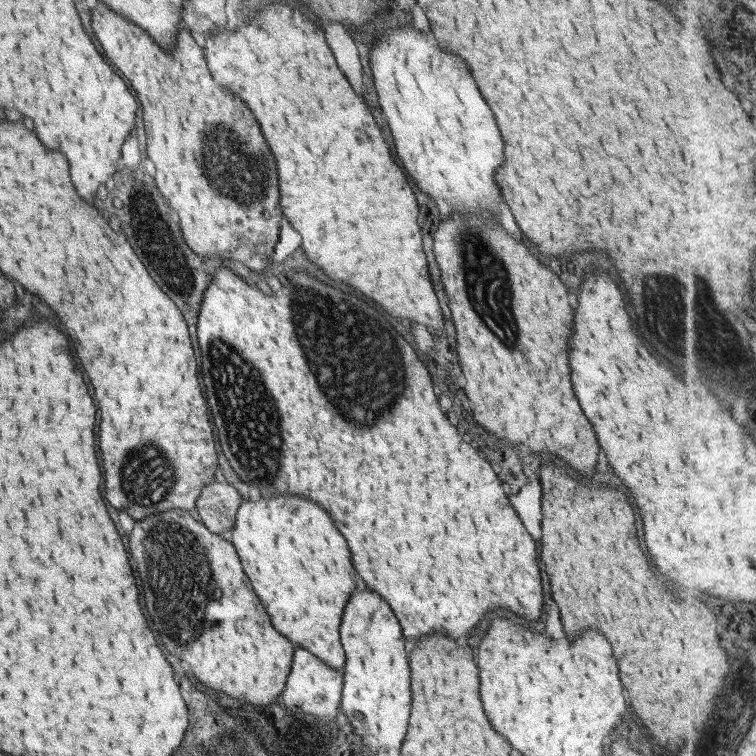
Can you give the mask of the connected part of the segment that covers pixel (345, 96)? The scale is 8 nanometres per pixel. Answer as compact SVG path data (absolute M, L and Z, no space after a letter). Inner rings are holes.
M276 2L272 6L268 6L266 10L262 10L256 18L252 18L242 30L234 29L223 30L215 29L208 31L208 40L206 42L206 60L208 68L214 76L216 82L220 82L222 86L228 86L232 92L236 92L244 104L252 110L252 114L256 116L262 134L276 158L276 168L278 168L278 178L280 178L280 208L286 220L294 226L294 230L302 236L302 250L306 254L306 258L314 264L320 264L318 268L334 282L346 282L350 288L354 288L356 292L364 294L366 298L372 298L374 302L380 302L378 306L382 306L386 312L390 312L394 318L416 318L414 322L424 324L429 332L443 332L444 320L443 312L439 305L439 300L432 282L430 282L430 274L428 274L428 262L426 262L426 254L422 248L422 233L420 232L420 224L418 223L418 202L414 197L414 192L410 187L410 178L405 170L402 170L396 162L394 156L390 153L390 146L385 141L384 135L374 116L370 114L368 106L362 104L364 100L352 90L350 82L346 80L346 76L338 70L334 54L330 52L326 40L324 40L324 32L318 30L306 16L302 16L300 10L292 8L288 2Z

